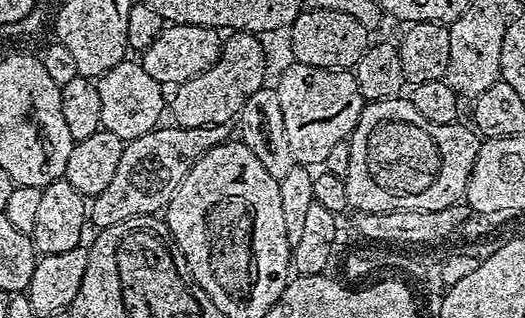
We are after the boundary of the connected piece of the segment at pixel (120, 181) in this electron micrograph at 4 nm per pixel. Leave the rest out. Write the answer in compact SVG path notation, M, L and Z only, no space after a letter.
M217 124L211 128L180 128L177 126L159 126L153 132L144 134L144 138L125 141L120 163L116 165L116 174L112 182L108 182L104 194L93 197L88 208L88 220L91 225L95 224L95 229L114 228L118 224L129 225L137 216L150 216L153 212L161 213L180 190L184 178L188 178L188 170L193 166L194 161L202 156L209 148L215 148L218 144L226 143L228 139L227 125Z

